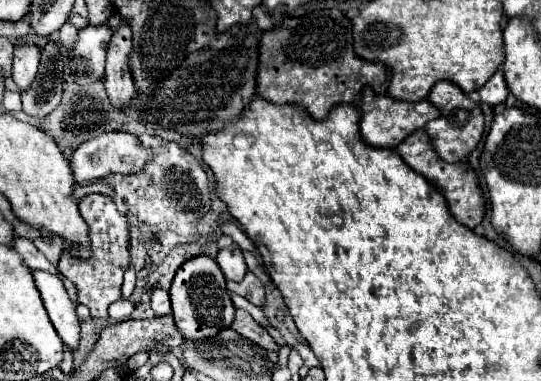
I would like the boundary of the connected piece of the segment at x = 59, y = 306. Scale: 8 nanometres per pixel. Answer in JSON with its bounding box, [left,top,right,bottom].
[33,271,79,349]

